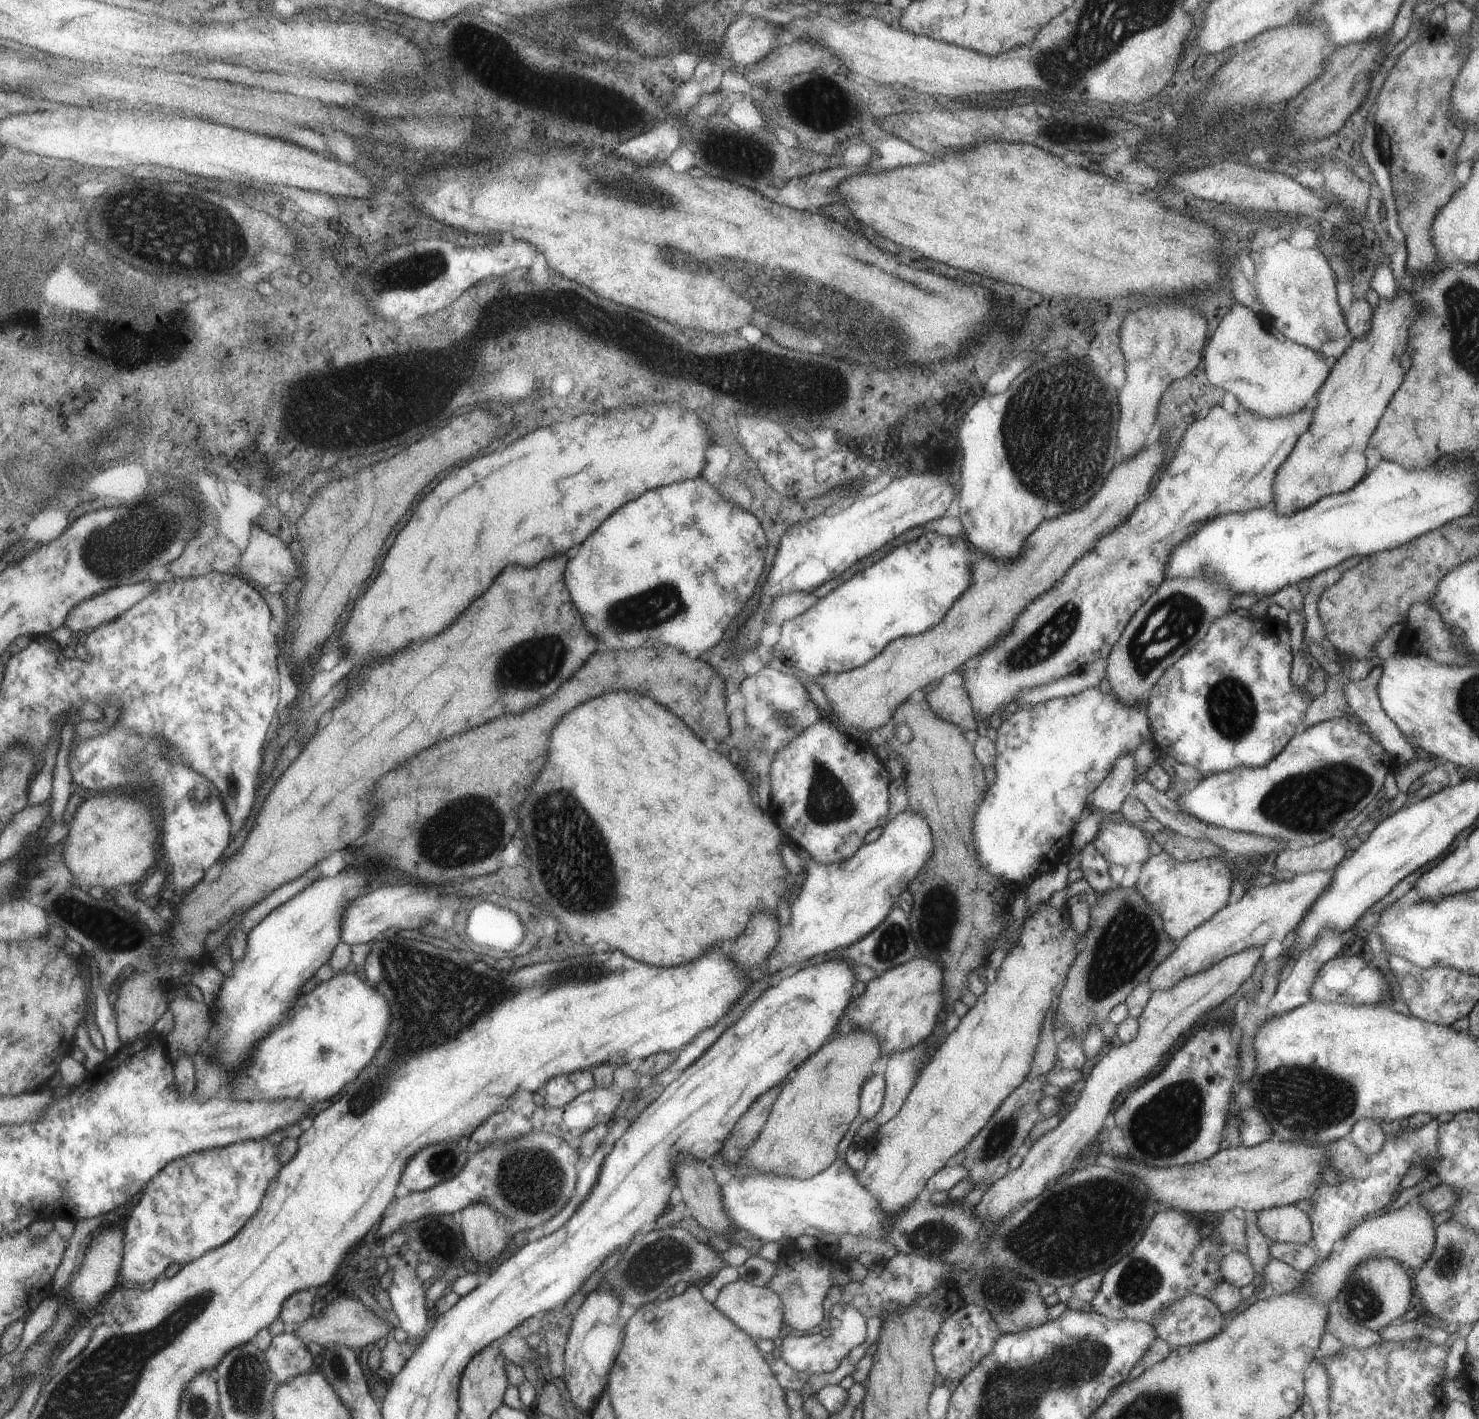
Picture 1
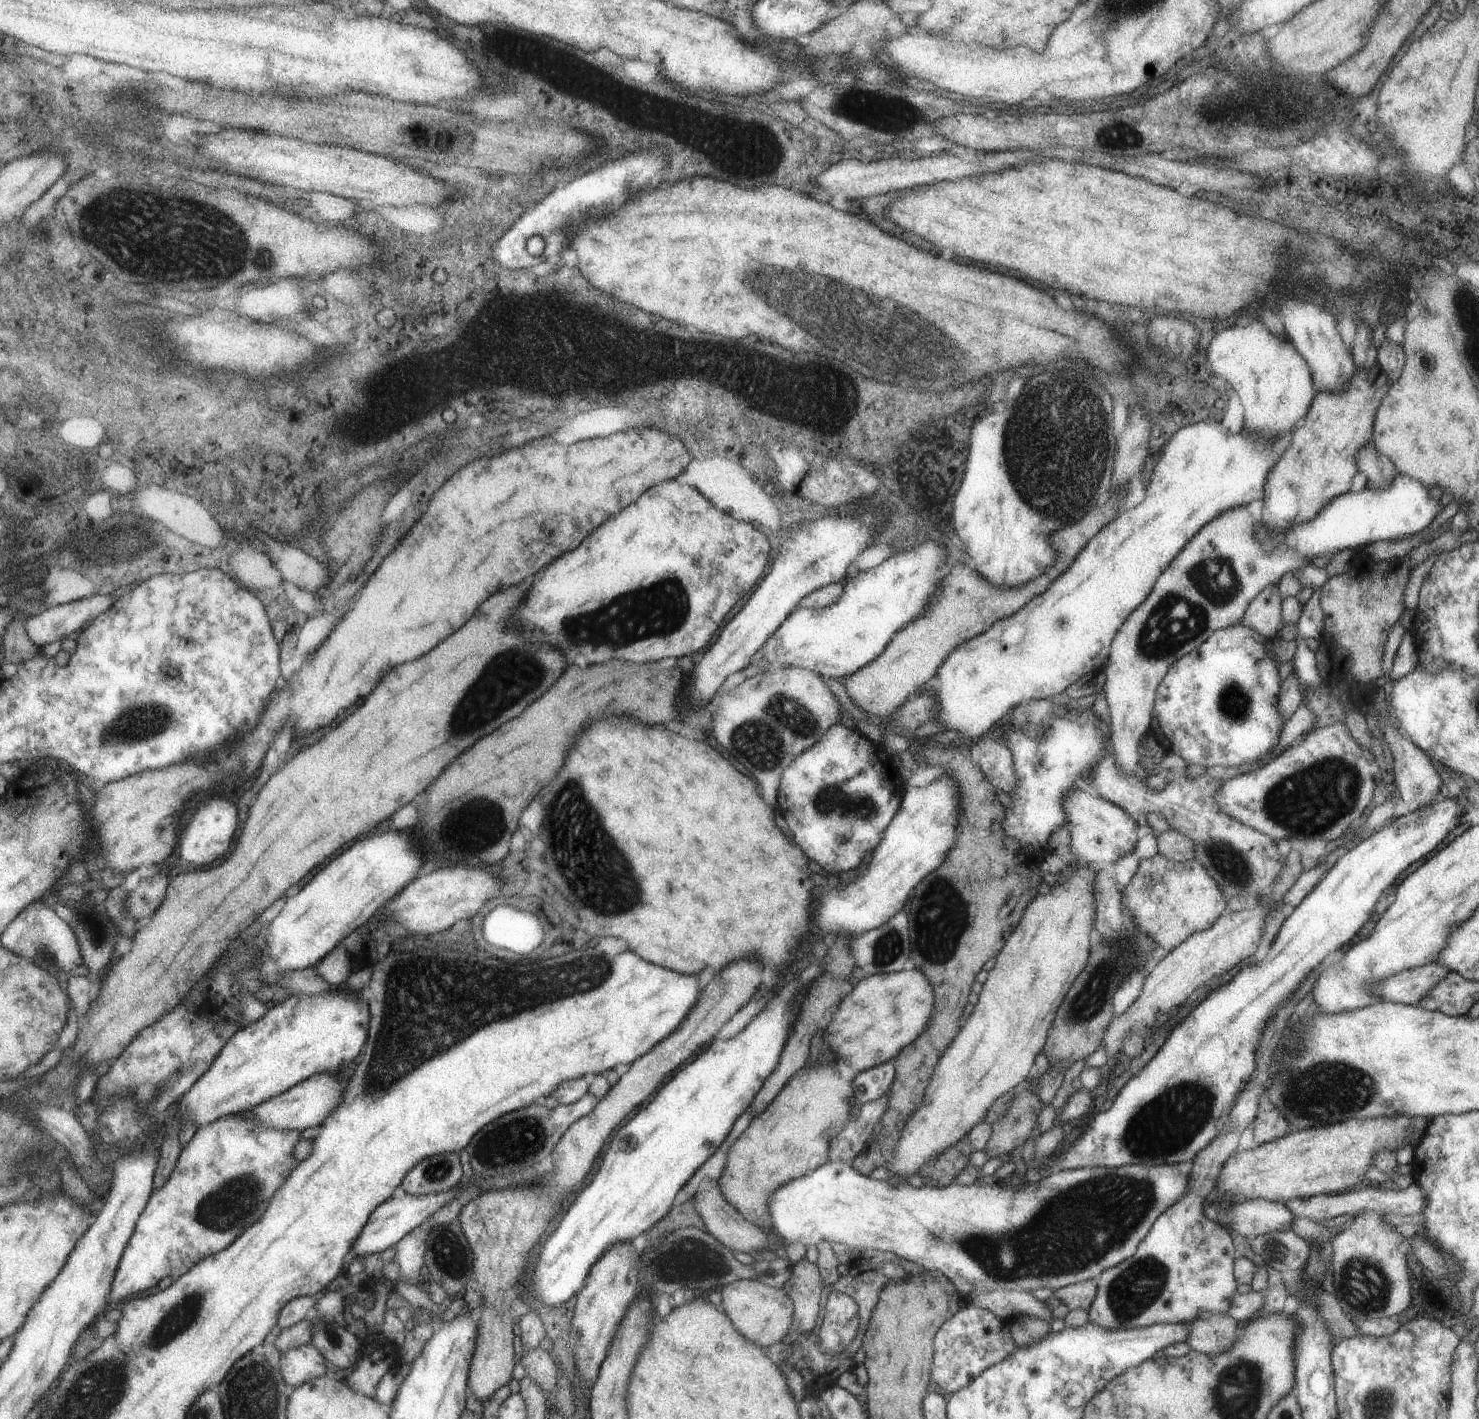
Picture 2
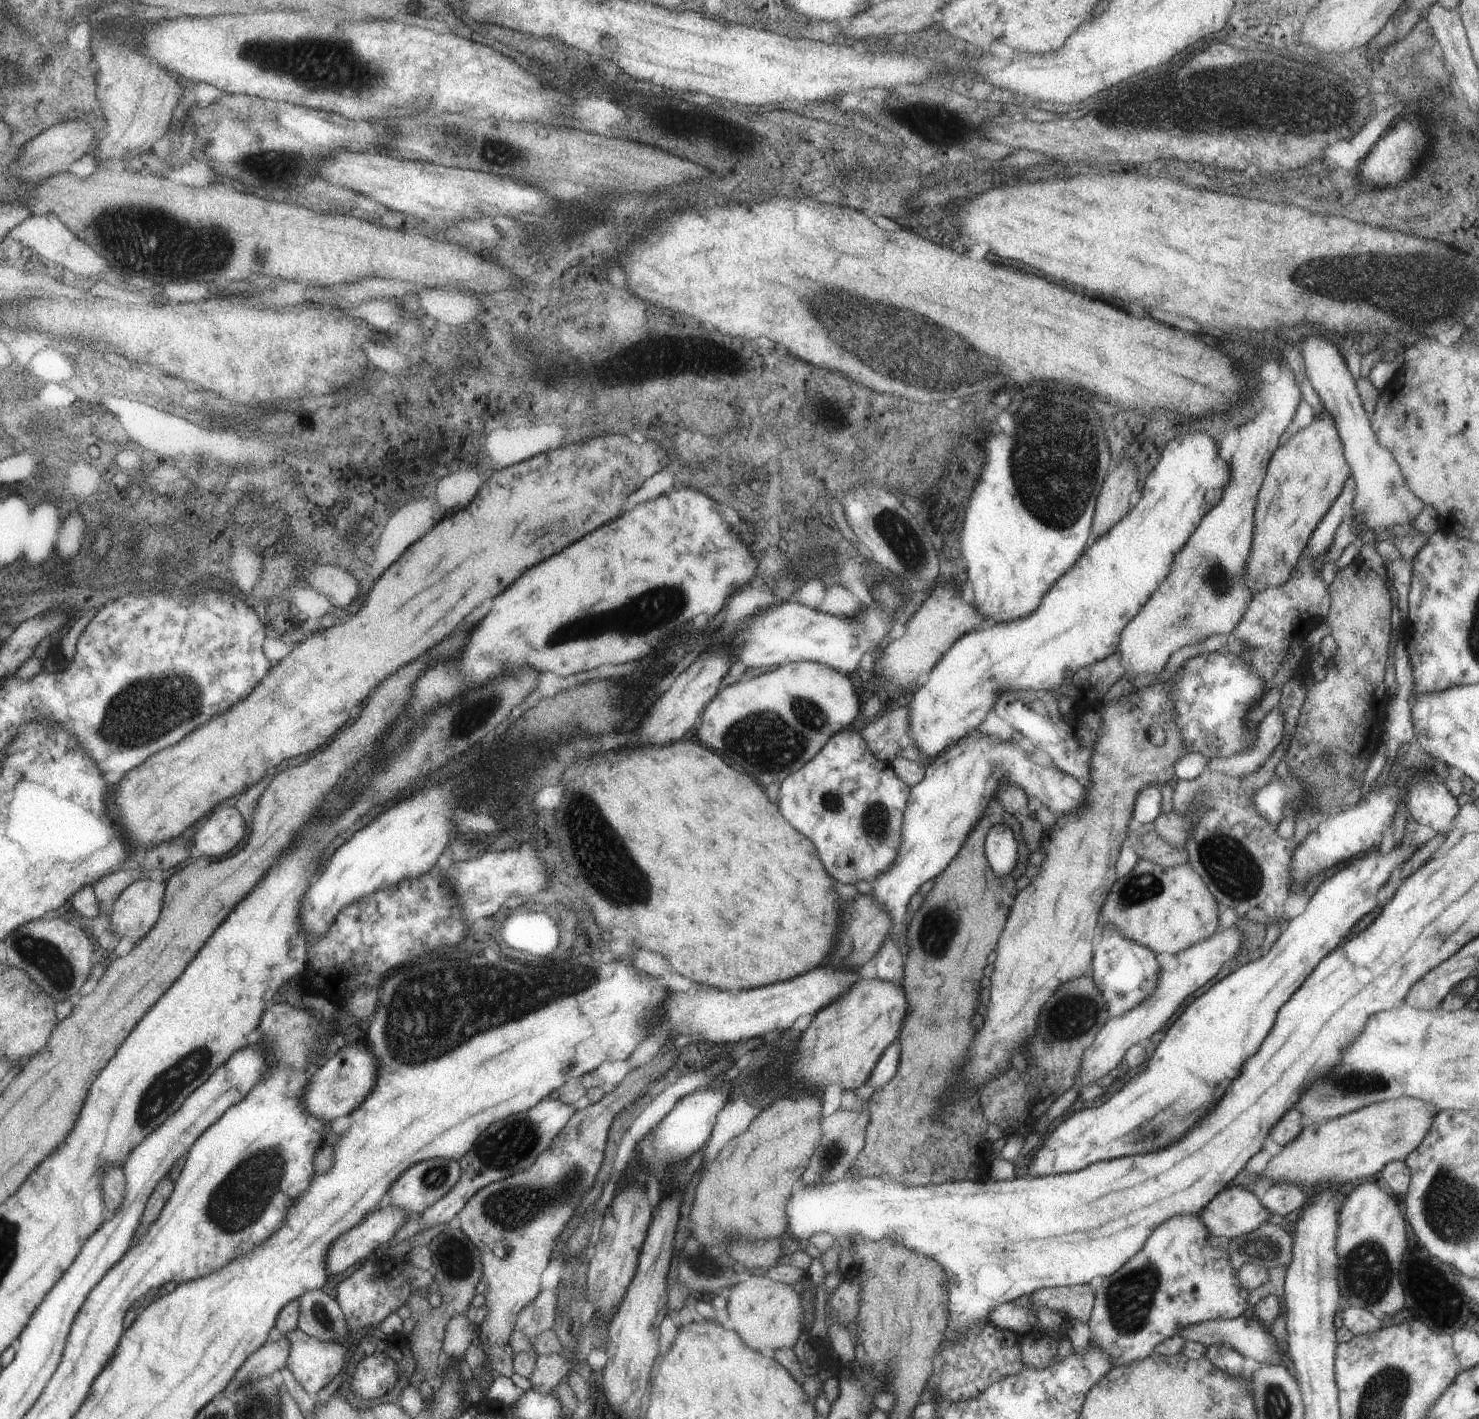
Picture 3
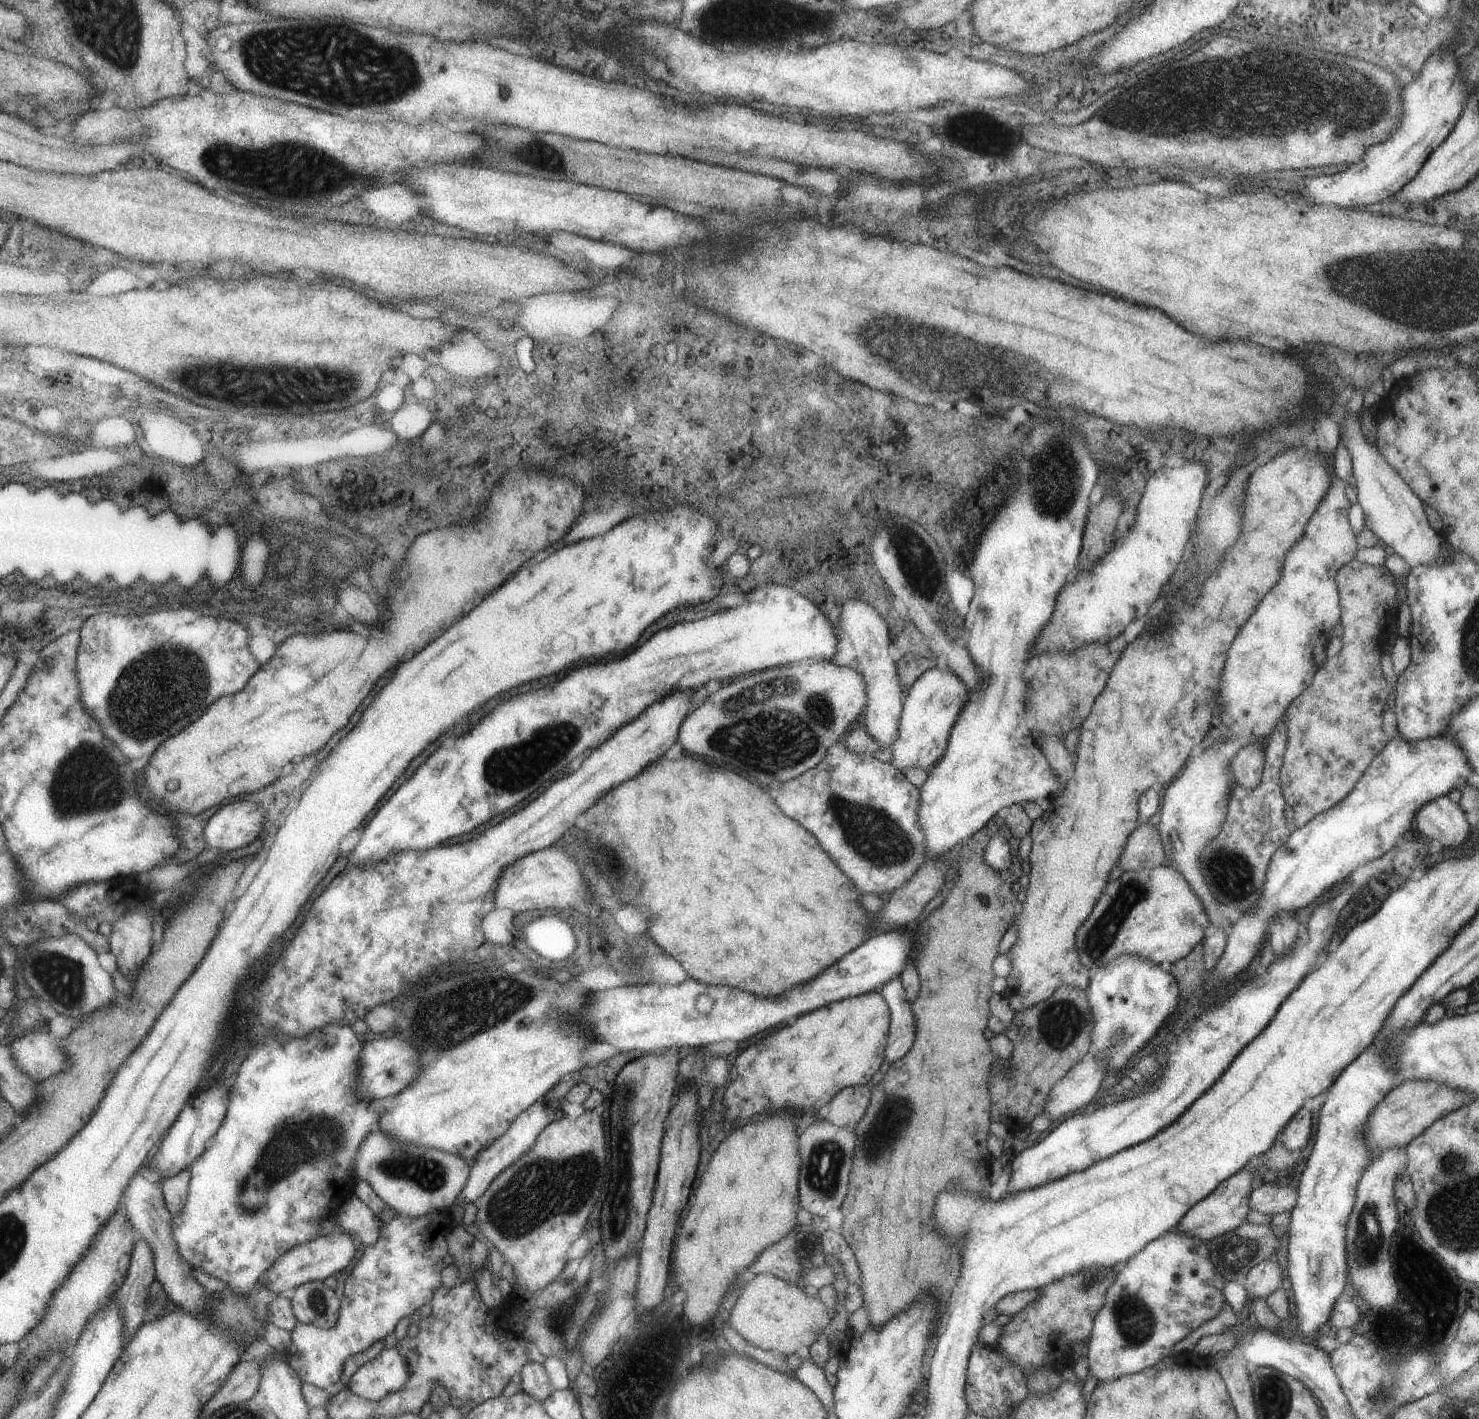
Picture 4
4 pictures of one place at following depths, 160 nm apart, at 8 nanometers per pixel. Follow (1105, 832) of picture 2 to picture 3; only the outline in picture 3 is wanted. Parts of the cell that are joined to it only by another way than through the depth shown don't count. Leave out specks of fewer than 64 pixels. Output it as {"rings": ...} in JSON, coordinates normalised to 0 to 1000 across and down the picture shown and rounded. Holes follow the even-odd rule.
{"rings":[[[662,517],[660,520],[650,519],[635,531],[625,542],[625,548],[615,555],[611,572],[609,595],[604,608],[589,622],[590,632],[603,647],[603,651],[611,650],[617,630],[629,619],[633,618],[647,602],[655,586],[665,574],[669,564],[678,553],[689,555],[694,562],[701,562],[712,574],[728,572],[733,567],[730,550],[714,541],[701,539],[684,522],[673,522]]]}

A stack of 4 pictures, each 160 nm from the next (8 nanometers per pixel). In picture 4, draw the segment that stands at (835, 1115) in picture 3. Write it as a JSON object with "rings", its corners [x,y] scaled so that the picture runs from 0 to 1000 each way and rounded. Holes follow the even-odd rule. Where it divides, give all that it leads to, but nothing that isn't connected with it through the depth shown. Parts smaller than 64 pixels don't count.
{"rings":[[[557,789],[547,792],[539,802],[541,824],[540,826],[540,849],[549,856],[557,858],[568,851],[573,839],[579,800],[576,795],[567,794]]]}

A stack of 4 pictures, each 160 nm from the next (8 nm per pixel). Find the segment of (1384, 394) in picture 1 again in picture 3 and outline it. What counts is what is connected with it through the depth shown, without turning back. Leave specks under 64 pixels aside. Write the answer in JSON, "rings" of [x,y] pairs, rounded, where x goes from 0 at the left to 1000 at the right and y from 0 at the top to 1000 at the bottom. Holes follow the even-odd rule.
{"rings":[[[896,289],[891,294],[888,294],[885,300],[878,302],[872,308],[868,314],[861,318],[849,350],[846,386],[842,395],[841,412],[845,416],[846,420],[856,414],[866,413],[872,409],[890,369],[907,347],[912,335],[913,330],[909,324],[901,295]]]}

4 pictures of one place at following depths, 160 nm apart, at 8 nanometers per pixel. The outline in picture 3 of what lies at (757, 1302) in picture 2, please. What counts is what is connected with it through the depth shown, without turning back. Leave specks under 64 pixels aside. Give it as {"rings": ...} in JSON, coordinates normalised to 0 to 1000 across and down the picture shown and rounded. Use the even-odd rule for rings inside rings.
{"rings":[[[507,899],[503,903],[494,906],[490,910],[490,915],[492,924],[492,934],[509,951],[514,953],[517,950],[535,951],[544,937],[542,915],[535,906],[519,900]]]}

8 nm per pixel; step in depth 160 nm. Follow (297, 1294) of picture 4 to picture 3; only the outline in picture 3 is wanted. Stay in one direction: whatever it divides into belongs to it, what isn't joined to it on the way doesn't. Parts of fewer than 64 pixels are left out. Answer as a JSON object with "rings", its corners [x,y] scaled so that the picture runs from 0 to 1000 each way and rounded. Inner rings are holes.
{"rings":[[[208,909],[203,915],[202,937],[217,946],[231,946],[233,943],[233,930],[225,914],[220,909]]]}

